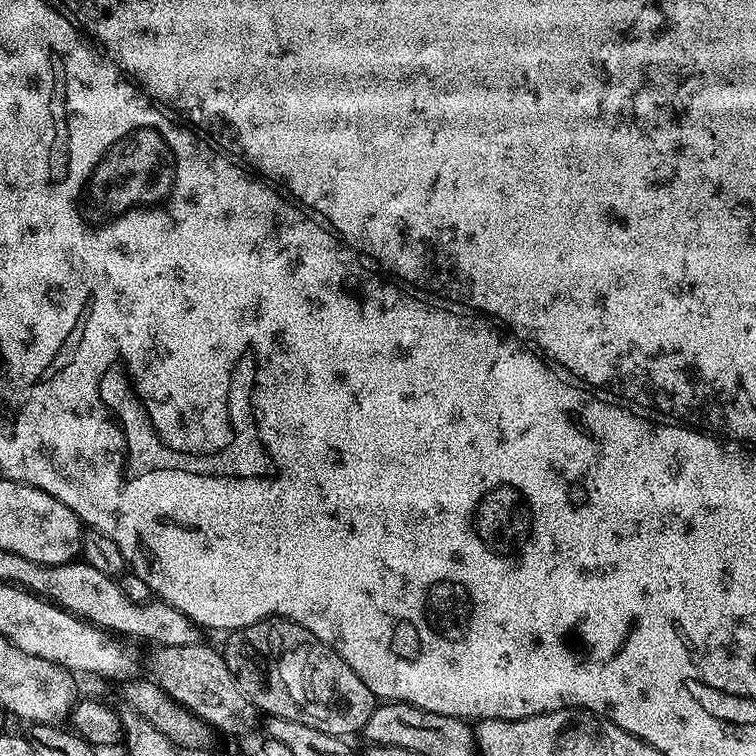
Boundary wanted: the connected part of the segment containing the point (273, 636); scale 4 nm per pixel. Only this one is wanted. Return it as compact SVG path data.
M274 616L267 620L259 620L245 628L238 628L227 633L228 640L222 647L222 655L230 674L238 682L238 686L256 705L261 713L268 712L269 717L281 716L290 718L290 722L303 722L305 726L314 726L314 730L326 730L326 734L351 737L351 732L359 733L366 726L370 714L374 714L378 698L354 674L350 666L331 648L326 646L310 630L298 626L292 620L283 620Z

